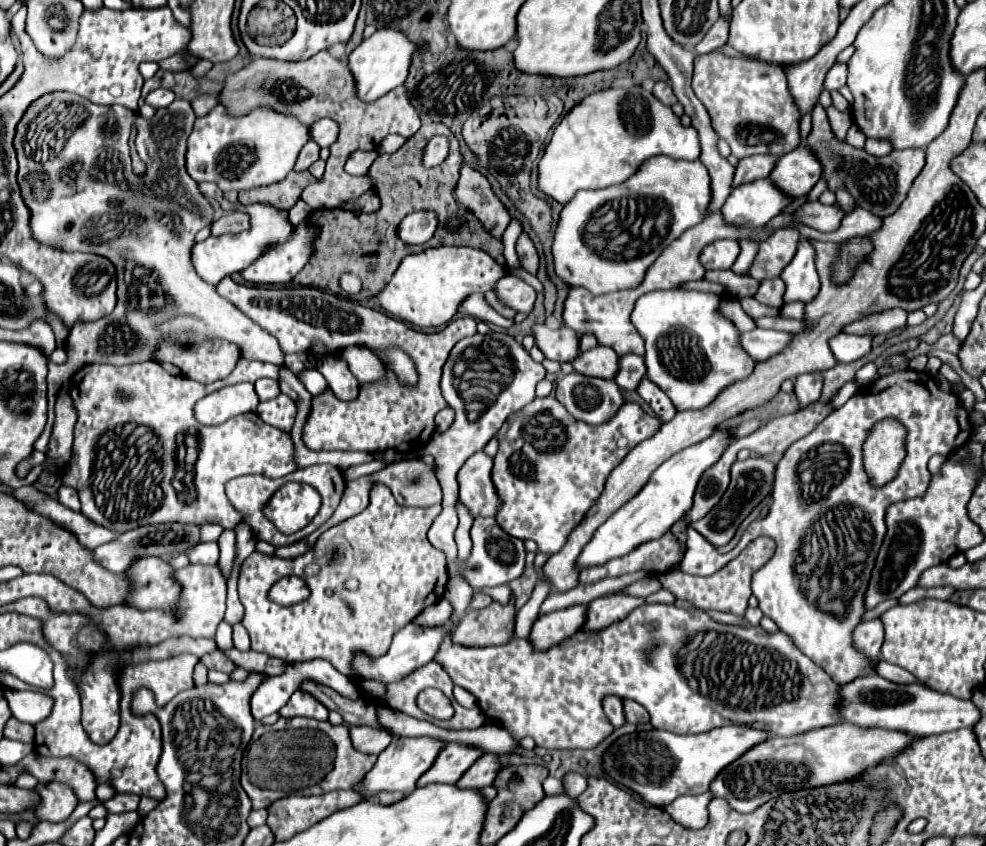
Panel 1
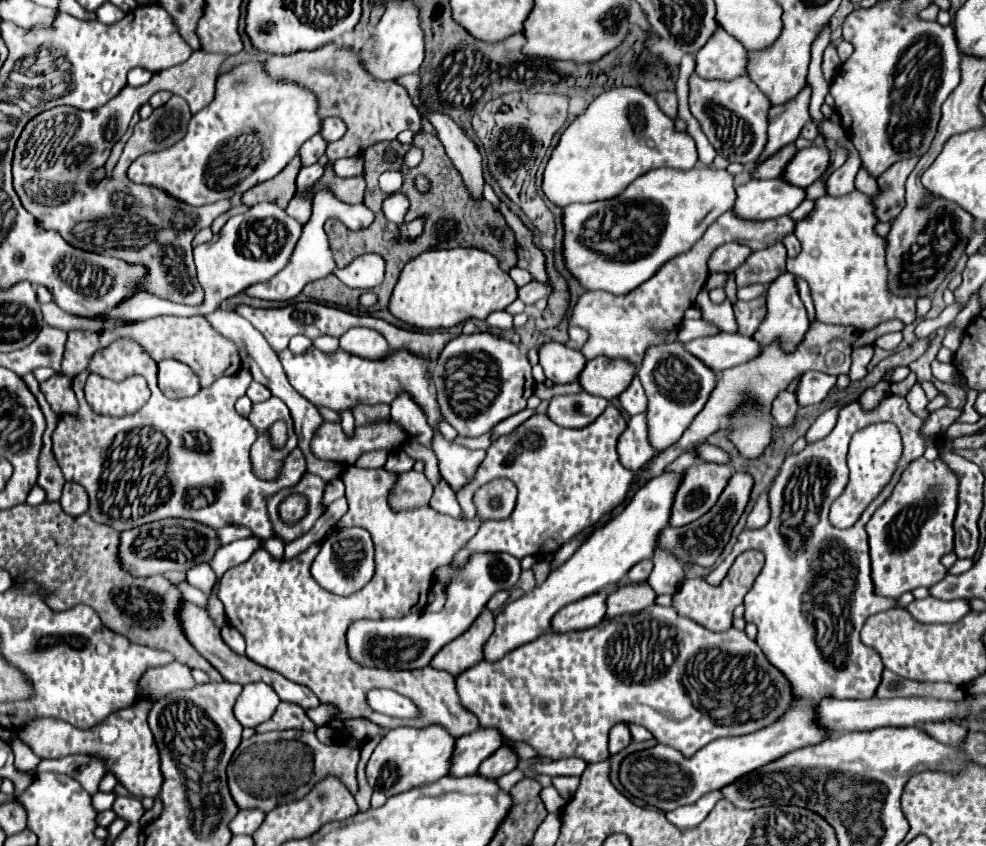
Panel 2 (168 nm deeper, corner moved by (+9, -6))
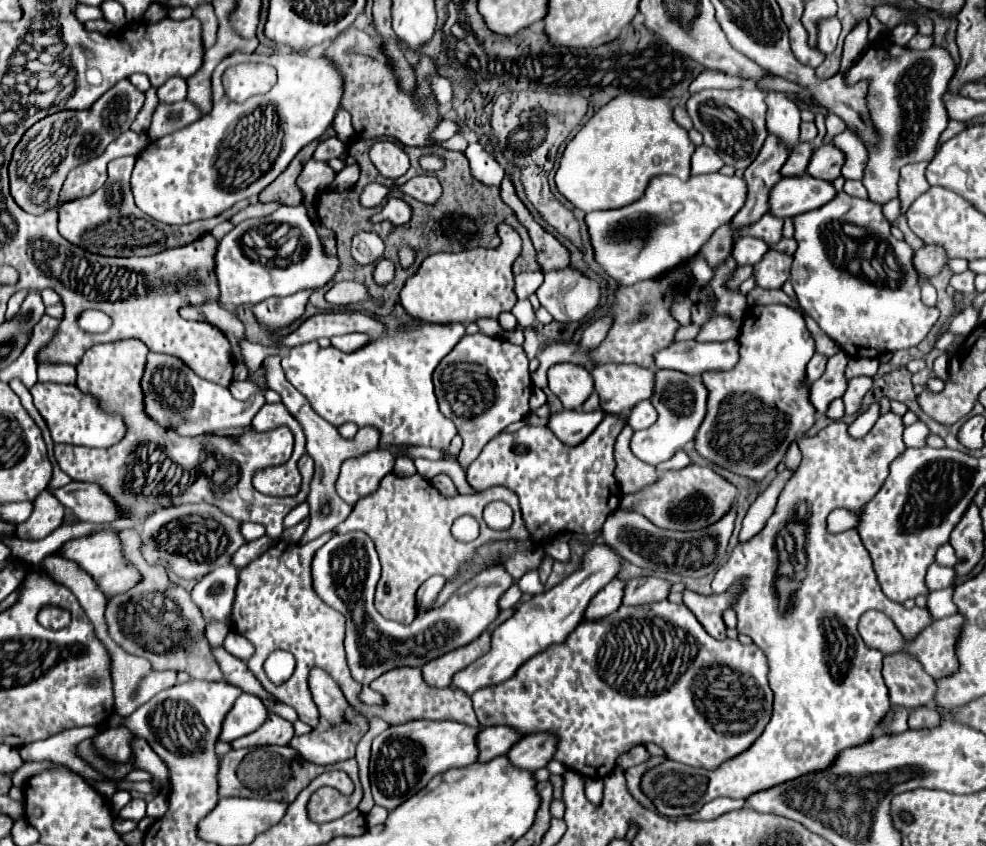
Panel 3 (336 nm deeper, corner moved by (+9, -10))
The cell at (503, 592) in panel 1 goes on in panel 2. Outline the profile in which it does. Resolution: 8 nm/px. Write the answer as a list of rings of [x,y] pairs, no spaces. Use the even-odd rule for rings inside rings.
[[[663,472],[661,476],[649,480],[635,492],[631,504],[621,514],[617,514],[603,528],[595,530],[561,568],[549,574],[549,578],[541,586],[507,604],[497,614],[495,632],[485,644],[485,660],[499,660],[517,646],[539,638],[549,630],[551,618],[557,610],[561,610],[569,602],[577,602],[589,594],[603,590],[603,586],[623,580],[633,564],[651,558],[659,544],[659,532],[669,526],[671,504],[675,500],[675,492],[679,490],[681,478],[681,472]]]

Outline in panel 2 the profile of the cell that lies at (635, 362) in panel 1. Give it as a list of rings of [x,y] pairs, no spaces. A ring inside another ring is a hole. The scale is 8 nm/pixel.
[[[635,376],[635,380],[631,380],[627,392],[623,392],[623,396],[619,396],[619,402],[621,402],[621,406],[625,408],[625,412],[629,412],[631,416],[645,412],[645,408],[647,408],[647,398],[645,398],[643,386],[641,386],[641,382],[639,382],[637,376]]]

